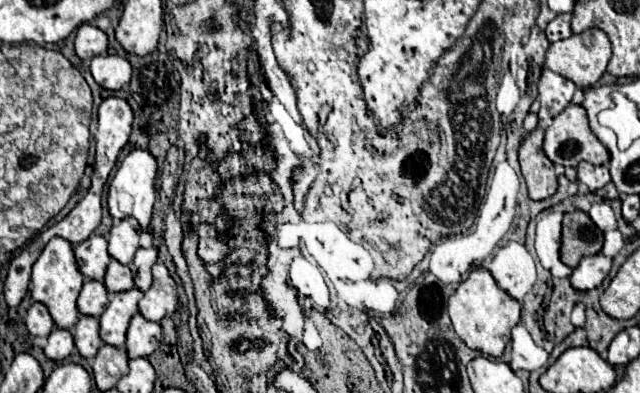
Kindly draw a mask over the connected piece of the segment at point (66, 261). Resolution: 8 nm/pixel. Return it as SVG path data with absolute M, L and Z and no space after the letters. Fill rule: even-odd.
M53 237L45 245L45 249L41 251L39 259L33 265L33 275L31 275L31 297L33 297L33 301L41 301L49 309L49 315L53 317L53 321L59 329L71 331L79 319L77 297L79 297L81 287L83 287L83 275L77 269L77 261L75 261L71 245L61 237Z

